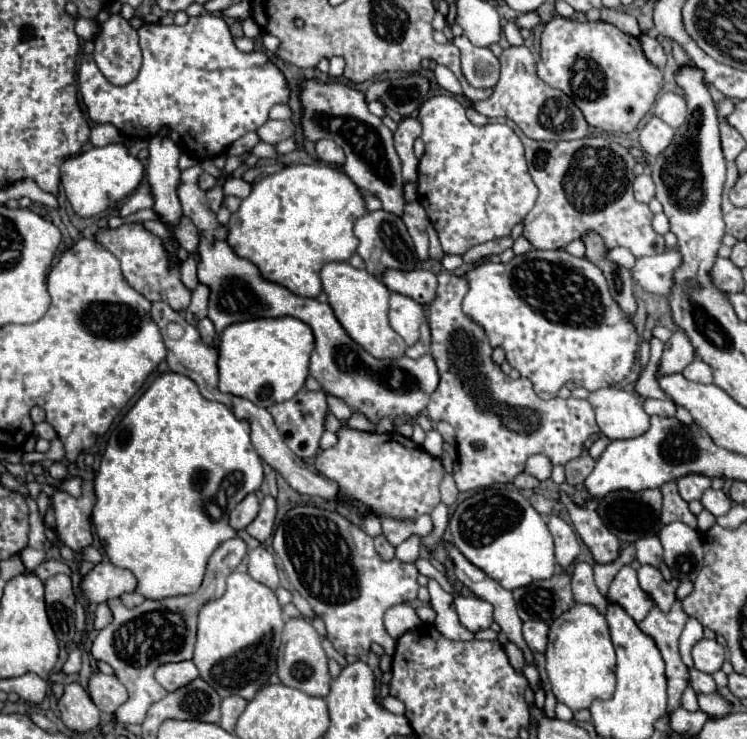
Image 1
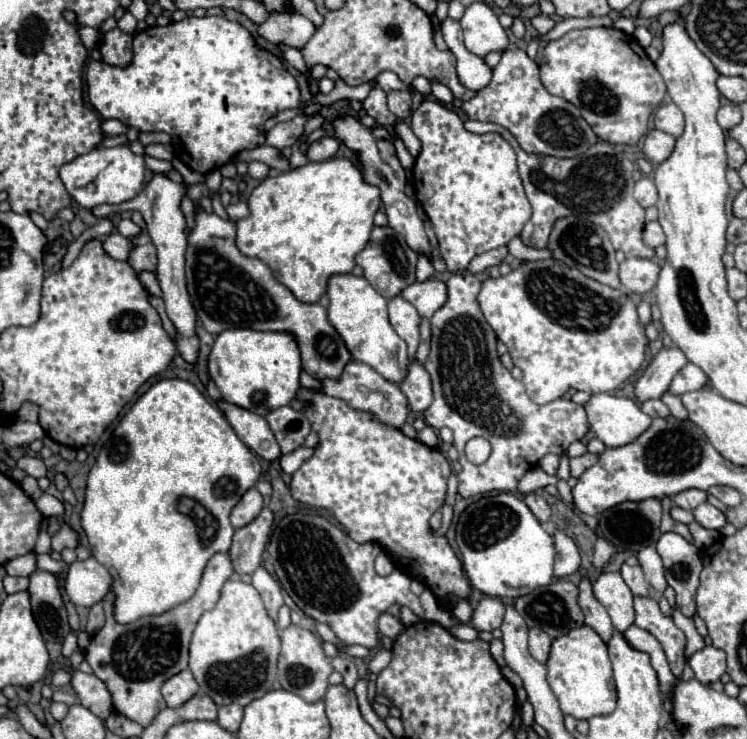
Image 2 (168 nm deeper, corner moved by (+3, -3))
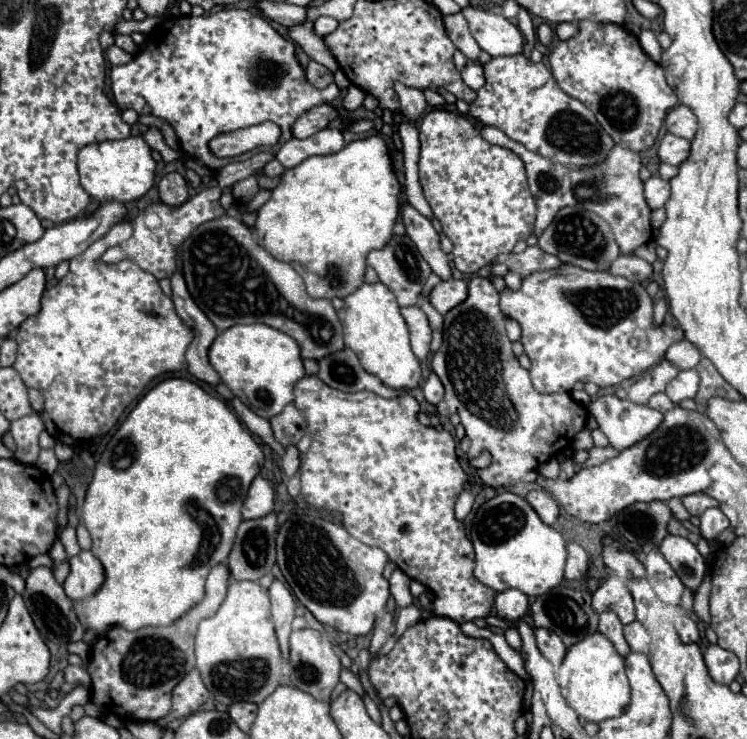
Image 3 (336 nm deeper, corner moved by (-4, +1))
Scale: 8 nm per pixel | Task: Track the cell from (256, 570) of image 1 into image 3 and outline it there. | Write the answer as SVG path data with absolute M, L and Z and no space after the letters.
M277 579L269 587L269 595L271 595L271 613L273 613L275 632L277 637L279 637L281 653L287 657L289 655L291 621L295 617L295 601L293 601L291 591Z

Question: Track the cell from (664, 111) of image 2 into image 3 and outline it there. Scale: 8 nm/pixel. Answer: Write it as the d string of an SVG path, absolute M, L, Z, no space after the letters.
M675 105L665 117L665 127L673 135L693 139L697 131L697 117L687 105Z

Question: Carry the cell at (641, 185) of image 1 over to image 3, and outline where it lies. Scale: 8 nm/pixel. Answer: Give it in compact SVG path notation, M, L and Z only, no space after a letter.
M649 177L645 181L645 199L651 209L659 209L669 199L669 183L661 177Z

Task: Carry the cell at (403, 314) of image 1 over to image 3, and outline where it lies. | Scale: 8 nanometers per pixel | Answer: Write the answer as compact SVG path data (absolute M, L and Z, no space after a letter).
M409 305L401 309L401 315L411 333L411 347L413 353L423 361L429 357L429 343L431 343L431 327L427 323L425 313L417 305Z

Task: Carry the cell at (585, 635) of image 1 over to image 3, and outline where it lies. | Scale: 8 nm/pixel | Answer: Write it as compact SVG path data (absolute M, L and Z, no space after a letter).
M591 633L567 649L563 663L557 667L557 683L575 713L593 723L619 717L629 705L629 681L625 677L623 657L601 633Z

